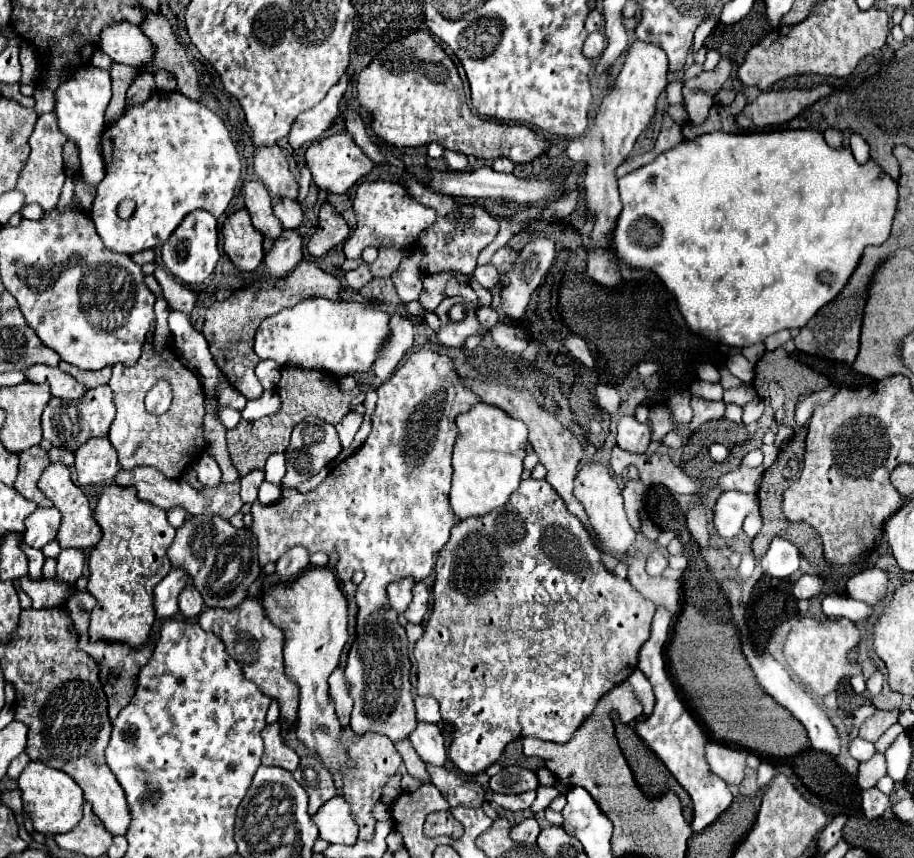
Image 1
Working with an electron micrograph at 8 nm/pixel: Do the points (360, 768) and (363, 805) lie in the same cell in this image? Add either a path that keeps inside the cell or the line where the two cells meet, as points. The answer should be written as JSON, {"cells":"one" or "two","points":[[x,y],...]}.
{"cells":"one","points":[[360,803]]}

